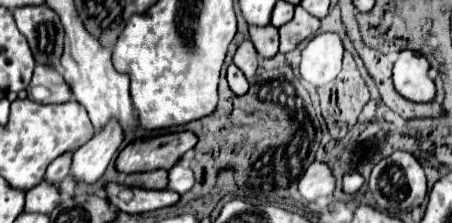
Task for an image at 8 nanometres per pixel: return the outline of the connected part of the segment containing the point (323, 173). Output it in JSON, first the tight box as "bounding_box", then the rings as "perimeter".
{"bounding_box":[298,161,336,201],"perimeter":[[[314,161],[300,179],[298,189],[306,201],[316,201],[318,197],[332,195],[336,189],[336,179],[330,165],[324,161]]]}

